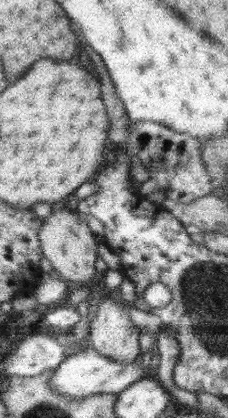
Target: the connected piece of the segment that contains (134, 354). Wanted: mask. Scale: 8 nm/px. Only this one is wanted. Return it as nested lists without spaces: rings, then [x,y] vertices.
[[[106,292],[102,293],[102,300],[98,304],[96,316],[90,320],[88,340],[92,347],[99,353],[113,359],[114,361],[123,361],[132,363],[142,355],[139,348],[139,338],[141,329],[138,329],[128,315],[129,307],[124,302],[118,302],[112,299]]]

